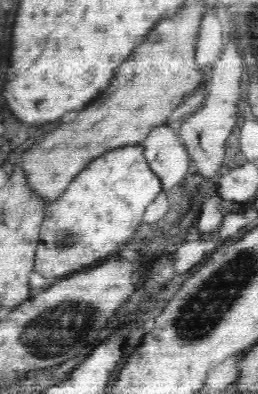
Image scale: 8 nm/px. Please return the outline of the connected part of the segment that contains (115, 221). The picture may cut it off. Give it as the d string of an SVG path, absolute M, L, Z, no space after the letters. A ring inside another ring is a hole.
M142 145L114 149L94 159L54 203L47 204L33 270L51 282L62 279L93 266L132 233L137 235L146 208L163 192L159 176L146 161Z

